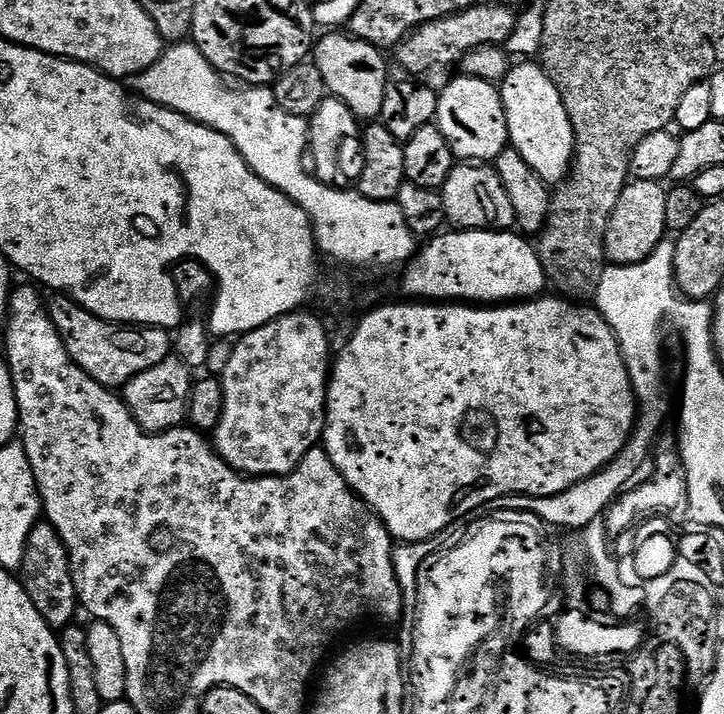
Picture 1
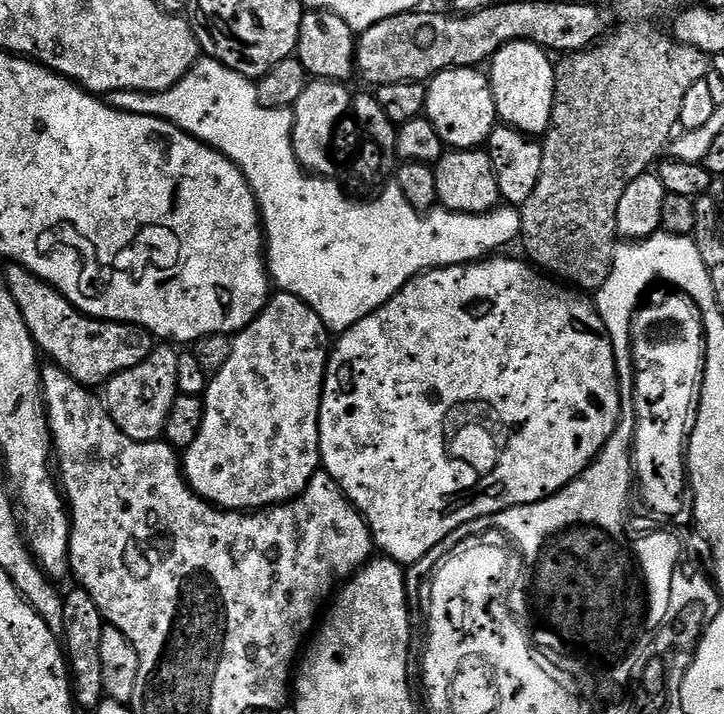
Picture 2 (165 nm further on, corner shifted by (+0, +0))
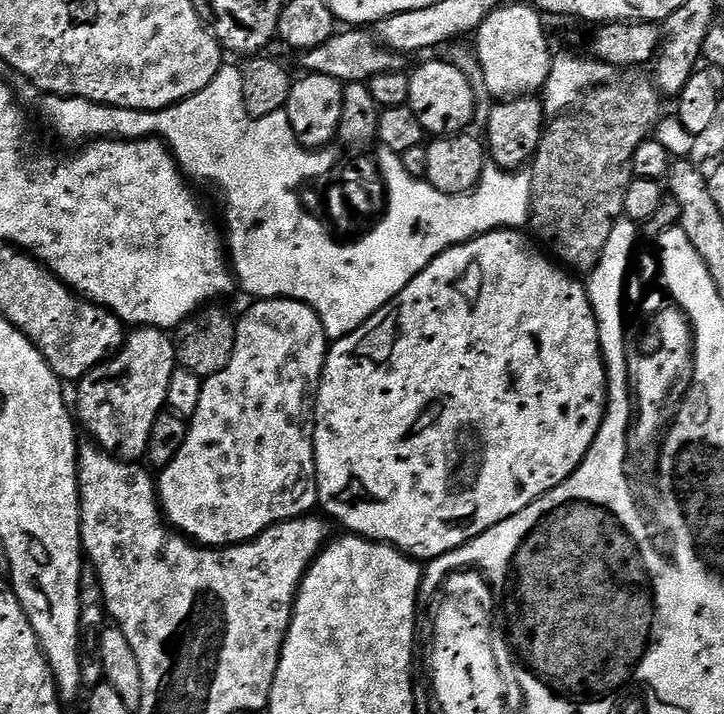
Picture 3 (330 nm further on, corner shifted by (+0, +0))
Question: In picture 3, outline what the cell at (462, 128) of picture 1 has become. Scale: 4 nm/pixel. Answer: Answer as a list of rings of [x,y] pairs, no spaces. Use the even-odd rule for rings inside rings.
[[[432,60],[410,75],[410,98],[407,105],[418,114],[425,133],[429,137],[455,136],[463,133],[476,112],[477,89],[468,81],[467,74],[455,63]]]

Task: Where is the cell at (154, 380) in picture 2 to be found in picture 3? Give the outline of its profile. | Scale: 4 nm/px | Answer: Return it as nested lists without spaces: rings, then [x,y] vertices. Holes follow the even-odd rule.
[[[143,326],[129,331],[119,352],[90,370],[75,385],[74,412],[79,427],[83,431],[85,428],[93,436],[89,437],[116,459],[143,461],[148,454],[150,429],[154,418],[165,411],[170,378],[177,367],[176,345],[167,331]]]

